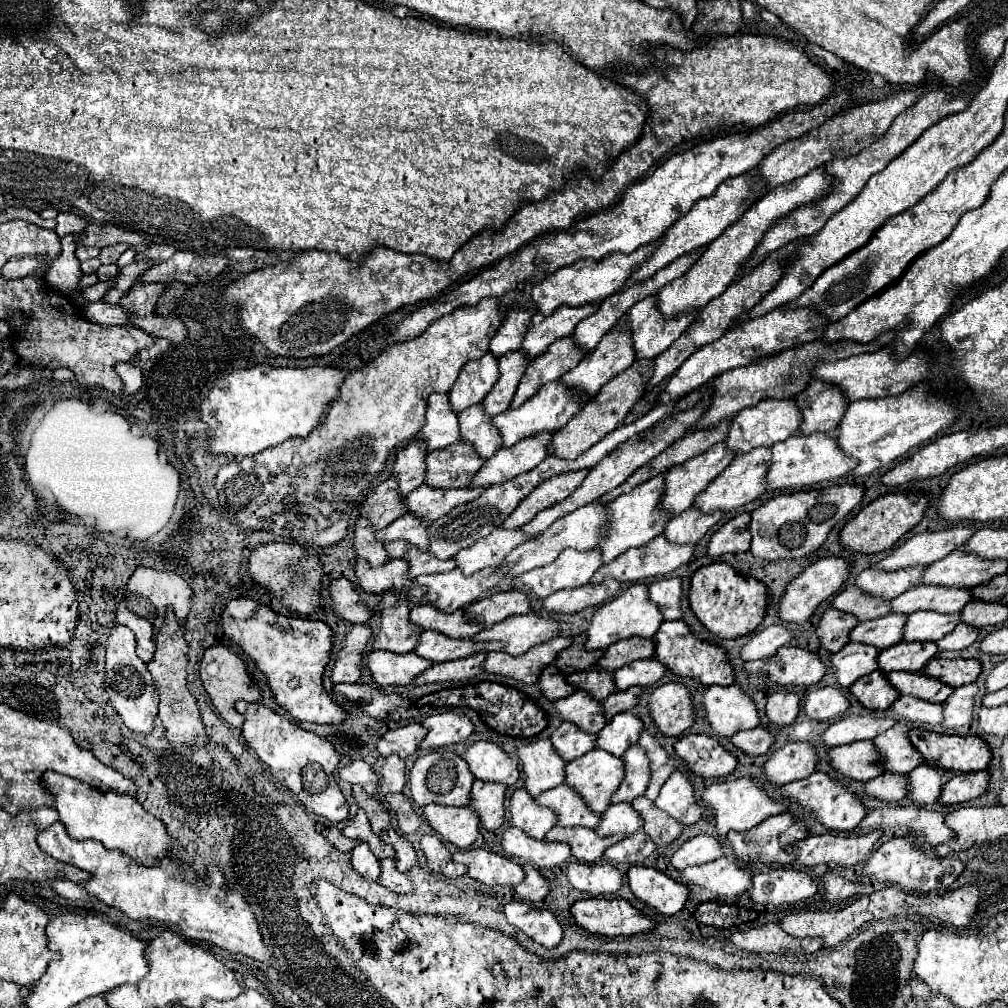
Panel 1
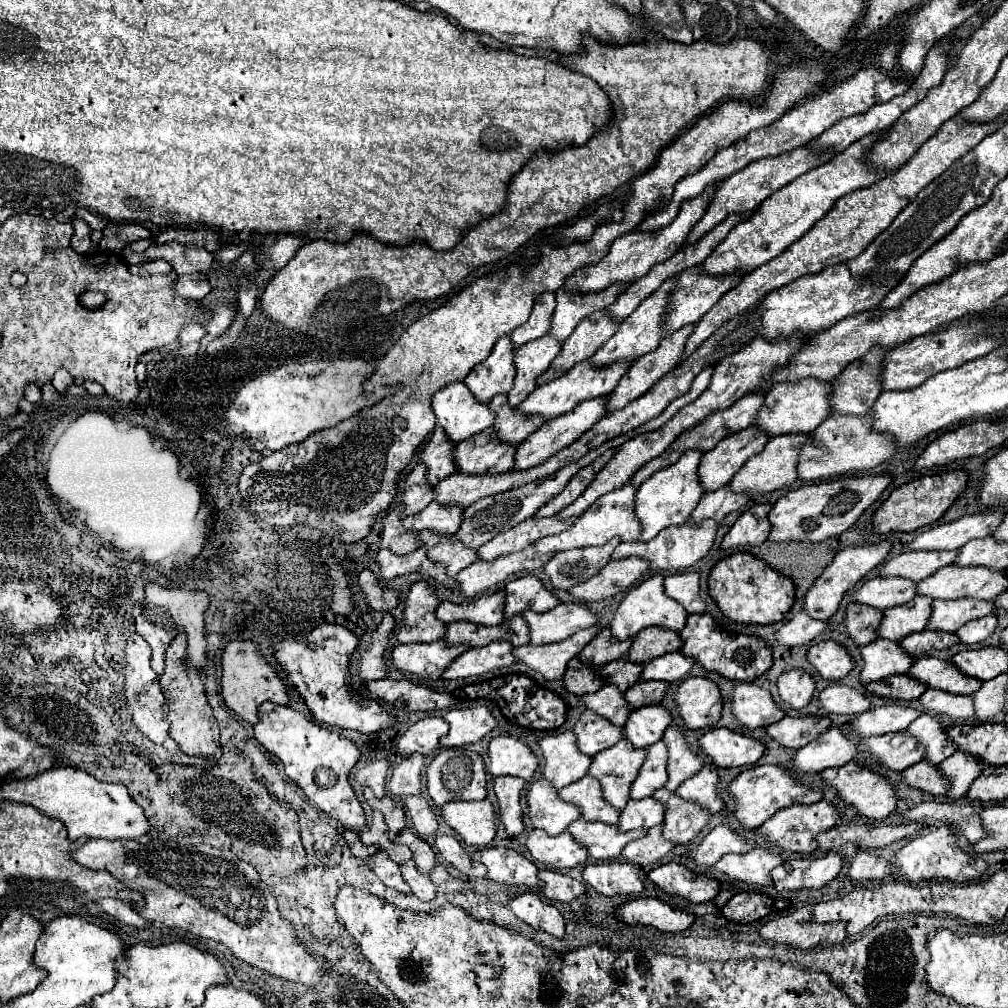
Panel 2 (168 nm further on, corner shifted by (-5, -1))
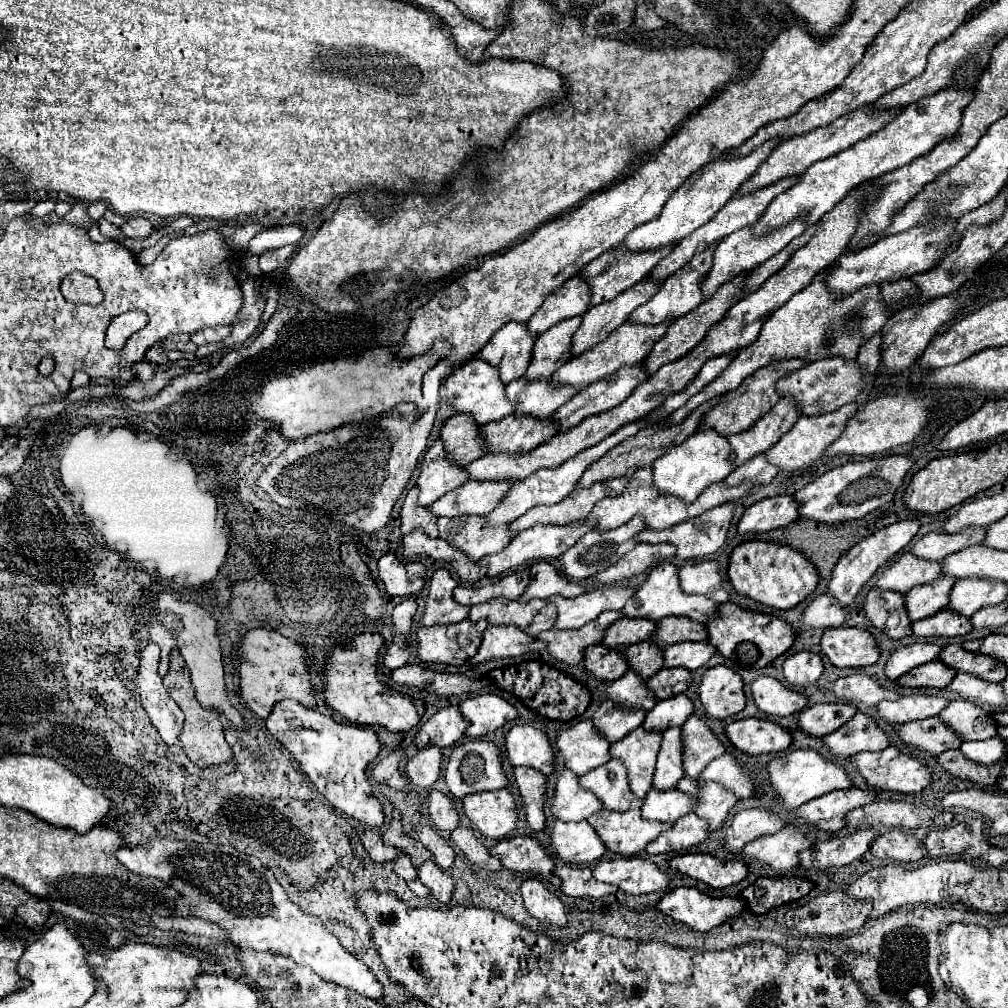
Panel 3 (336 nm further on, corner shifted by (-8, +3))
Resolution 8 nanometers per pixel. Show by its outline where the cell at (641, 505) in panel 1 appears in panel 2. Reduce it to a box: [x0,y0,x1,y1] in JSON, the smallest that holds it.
[634,451,704,543]

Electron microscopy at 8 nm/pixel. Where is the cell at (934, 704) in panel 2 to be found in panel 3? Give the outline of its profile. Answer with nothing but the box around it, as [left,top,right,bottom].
[947,673,1005,707]

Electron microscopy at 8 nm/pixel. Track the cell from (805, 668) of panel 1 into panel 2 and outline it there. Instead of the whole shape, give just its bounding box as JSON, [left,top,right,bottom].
[808,641,854,681]

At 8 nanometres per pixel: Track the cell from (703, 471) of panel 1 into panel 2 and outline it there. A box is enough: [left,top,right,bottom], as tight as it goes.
[698,429,768,491]

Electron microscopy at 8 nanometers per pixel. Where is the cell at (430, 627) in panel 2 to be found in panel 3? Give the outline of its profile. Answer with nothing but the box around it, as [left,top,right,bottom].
[421,569,469,627]

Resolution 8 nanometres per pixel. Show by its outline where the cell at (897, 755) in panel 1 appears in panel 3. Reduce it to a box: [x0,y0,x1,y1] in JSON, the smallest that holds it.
[939,701,997,741]

